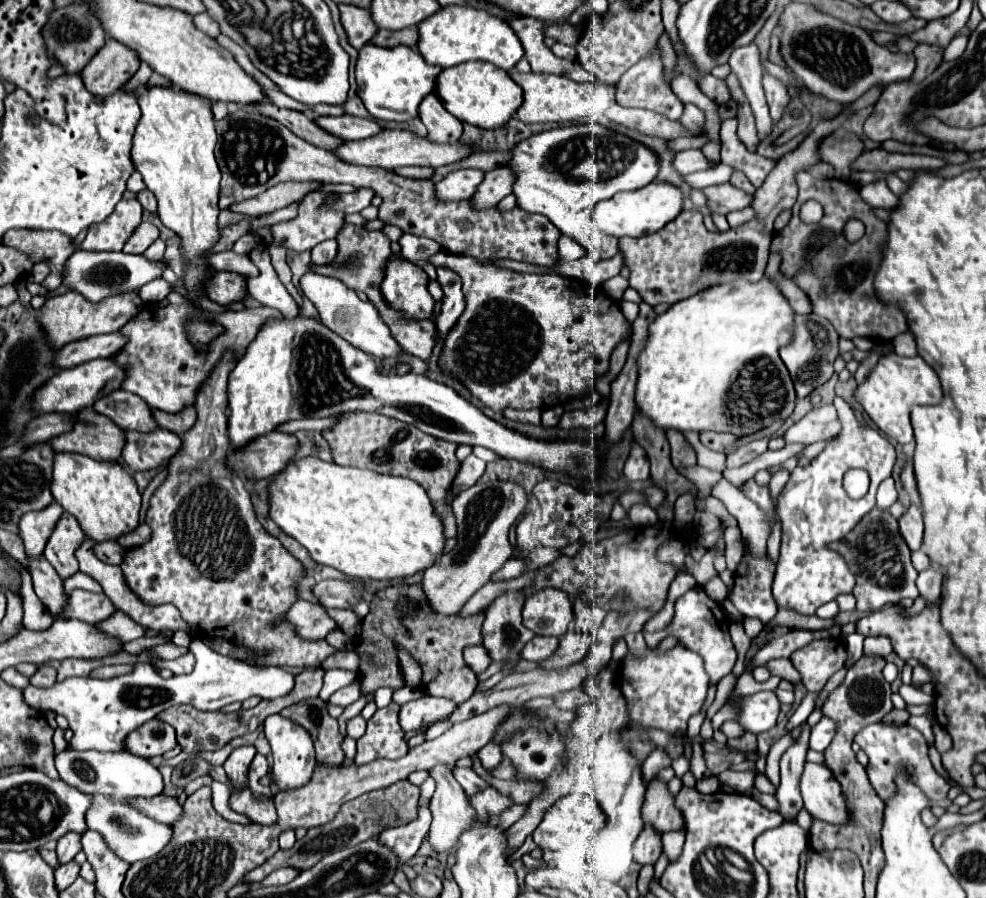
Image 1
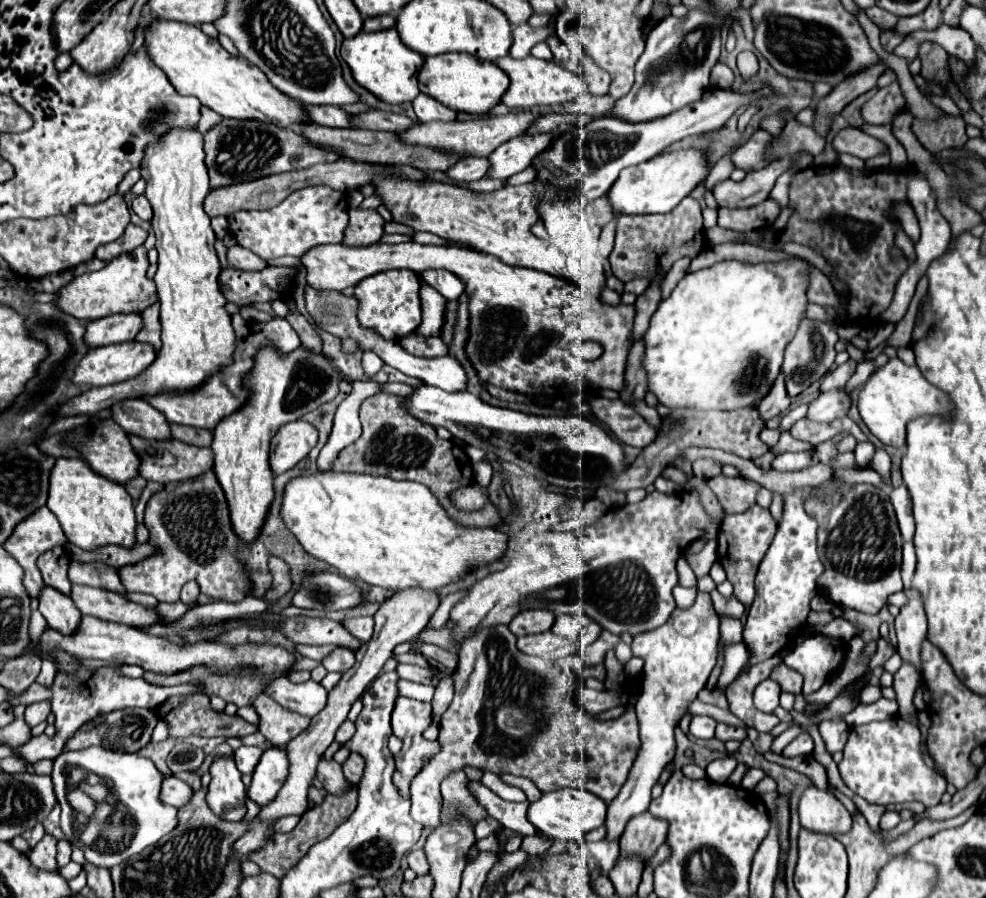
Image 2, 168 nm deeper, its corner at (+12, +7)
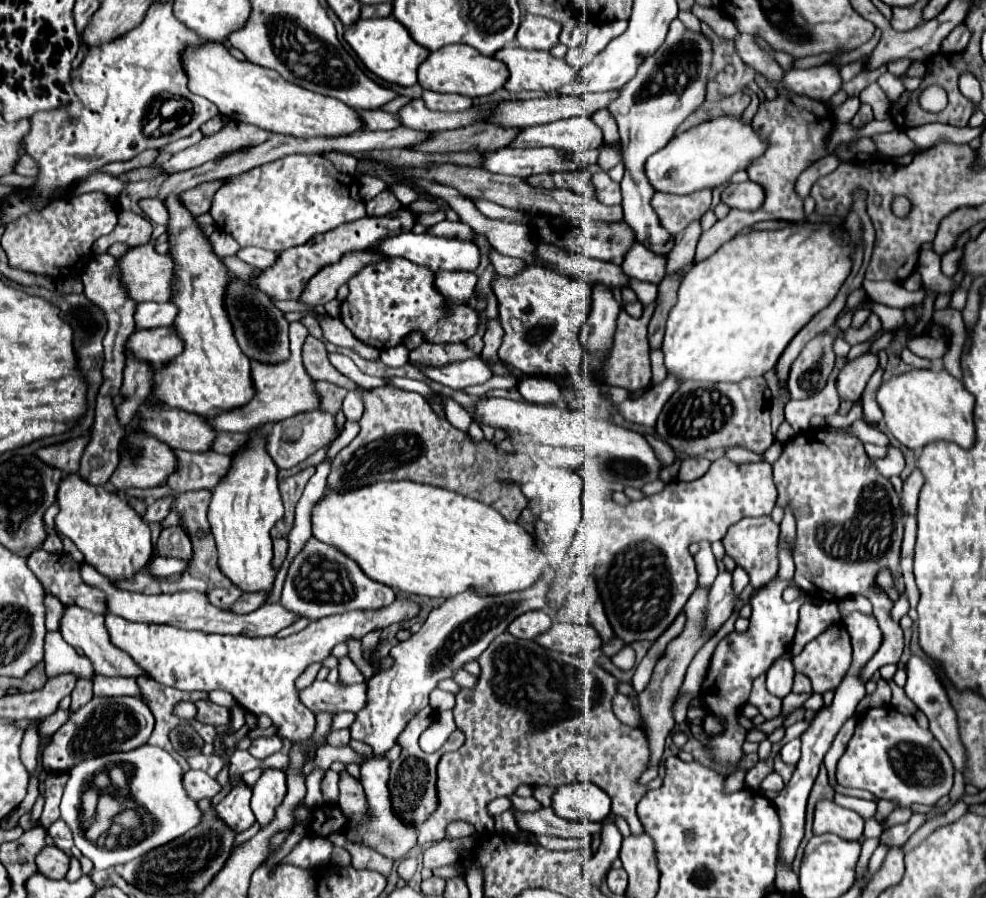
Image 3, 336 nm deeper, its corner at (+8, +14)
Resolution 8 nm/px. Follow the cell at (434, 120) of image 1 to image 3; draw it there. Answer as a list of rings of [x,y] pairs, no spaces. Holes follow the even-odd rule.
[[[424,90],[422,100],[428,106],[428,110],[438,110],[438,112],[460,112],[472,106],[472,98],[464,98],[460,94],[432,92],[432,90]]]

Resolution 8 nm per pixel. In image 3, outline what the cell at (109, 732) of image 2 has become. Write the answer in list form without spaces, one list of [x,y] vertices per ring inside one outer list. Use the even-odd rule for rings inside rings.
[[[118,696],[118,698],[92,698],[80,710],[70,714],[68,722],[52,736],[52,742],[44,748],[44,768],[48,772],[66,772],[84,758],[102,756],[108,752],[134,750],[148,742],[154,730],[154,716],[142,698]]]

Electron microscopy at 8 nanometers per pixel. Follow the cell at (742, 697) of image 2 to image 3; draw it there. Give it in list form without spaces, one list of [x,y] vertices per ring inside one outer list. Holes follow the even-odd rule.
[[[760,674],[760,676],[754,680],[754,686],[752,686],[752,692],[750,692],[748,702],[750,702],[752,706],[756,706],[766,720],[772,720],[772,718],[776,718],[776,716],[782,714],[782,700],[776,698],[776,696],[772,696],[772,694],[766,690],[764,680],[766,680],[766,674]]]

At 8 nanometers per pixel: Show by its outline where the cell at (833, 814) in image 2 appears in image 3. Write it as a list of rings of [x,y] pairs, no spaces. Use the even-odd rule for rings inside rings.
[[[818,800],[814,810],[814,834],[832,832],[844,840],[860,840],[864,830],[864,820],[854,810],[848,810],[834,800]]]

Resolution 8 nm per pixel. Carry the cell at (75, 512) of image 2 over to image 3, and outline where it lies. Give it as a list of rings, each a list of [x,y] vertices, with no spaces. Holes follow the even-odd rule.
[[[76,474],[62,478],[58,494],[58,516],[56,528],[60,534],[68,536],[78,550],[84,554],[84,562],[94,566],[100,574],[108,576],[112,582],[122,578],[132,578],[138,570],[146,566],[152,556],[150,528],[136,514],[136,510],[120,498],[118,492],[110,492],[104,486],[90,486]]]

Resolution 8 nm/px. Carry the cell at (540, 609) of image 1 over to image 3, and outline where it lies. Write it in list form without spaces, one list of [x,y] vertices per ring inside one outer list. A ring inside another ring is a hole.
[[[534,610],[534,612],[526,612],[522,616],[518,616],[510,626],[508,632],[516,638],[526,638],[532,640],[538,634],[542,634],[544,630],[548,630],[552,626],[552,616],[542,612],[542,610]]]

